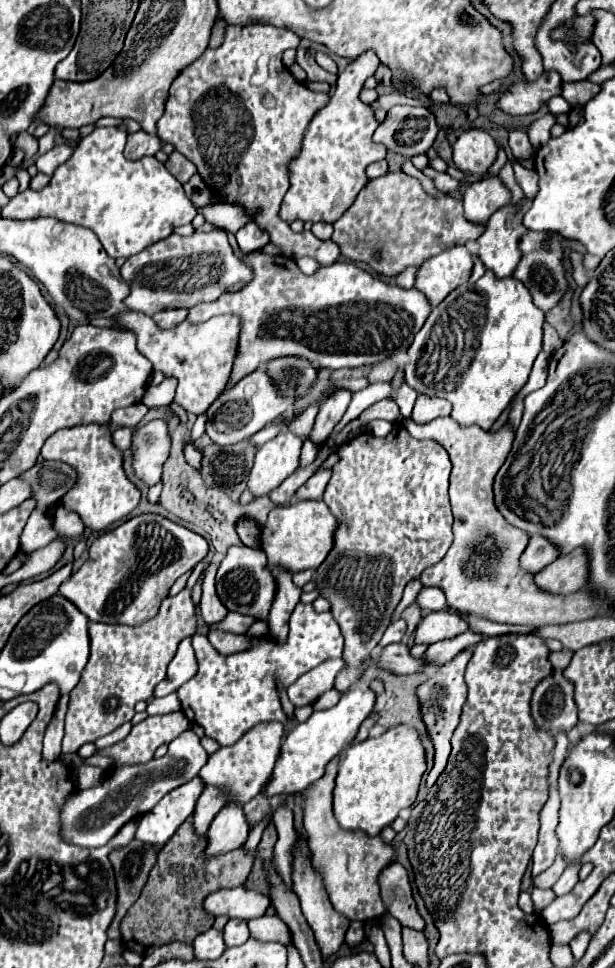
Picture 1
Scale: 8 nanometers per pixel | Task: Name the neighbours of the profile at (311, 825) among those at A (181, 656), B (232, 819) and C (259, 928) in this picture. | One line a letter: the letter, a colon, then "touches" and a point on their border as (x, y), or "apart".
A: apart
B: apart
C: apart

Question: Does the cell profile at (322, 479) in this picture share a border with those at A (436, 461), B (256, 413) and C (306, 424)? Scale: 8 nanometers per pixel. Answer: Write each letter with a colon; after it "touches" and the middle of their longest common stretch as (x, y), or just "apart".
A: touches (327, 483)
B: apart
C: apart

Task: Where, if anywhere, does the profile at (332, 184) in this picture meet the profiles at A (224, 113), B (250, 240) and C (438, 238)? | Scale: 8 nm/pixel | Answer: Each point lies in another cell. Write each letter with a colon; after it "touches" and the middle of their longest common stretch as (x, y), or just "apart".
A: touches (294, 159)
B: apart
C: touches (352, 203)

